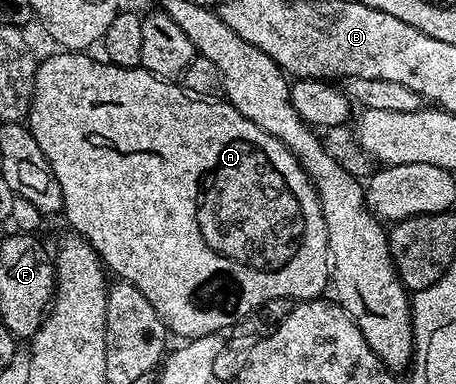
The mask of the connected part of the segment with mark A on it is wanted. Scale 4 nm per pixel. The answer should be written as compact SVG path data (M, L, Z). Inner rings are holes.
M58 53L62 55L50 55L43 63L37 64L34 73L34 93L30 97L30 110L28 112L28 133L32 137L36 137L36 145L40 145L40 149L44 149L44 157L48 161L50 171L56 177L56 181L60 185L60 193L62 194L62 211L66 219L71 223L73 230L82 238L87 239L93 249L102 259L103 264L111 272L118 274L117 278L124 283L131 283L136 289L140 289L140 293L144 293L144 297L148 297L152 309L156 309L156 313L160 313L160 317L164 321L167 332L171 336L183 335L183 340L189 341L199 339L205 335L217 336L218 331L233 328L239 324L246 315L253 313L255 309L264 305L265 302L272 298L288 298L291 301L309 301L319 298L323 294L322 290L327 290L328 284L332 279L332 264L330 261L330 246L328 245L328 229L324 221L324 213L322 206L318 200L318 191L310 182L309 175L303 169L302 164L290 152L283 143L276 137L272 137L268 133L264 133L264 129L260 129L260 125L256 125L252 121L248 121L248 117L241 115L229 101L211 101L209 99L196 99L191 97L177 82L169 79L159 79L150 71L142 67L117 67L115 63L103 61L101 58L93 59L90 53Z

